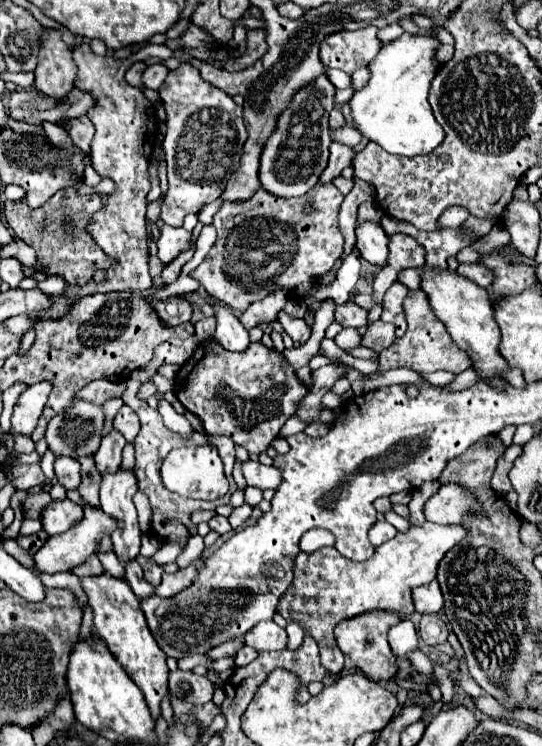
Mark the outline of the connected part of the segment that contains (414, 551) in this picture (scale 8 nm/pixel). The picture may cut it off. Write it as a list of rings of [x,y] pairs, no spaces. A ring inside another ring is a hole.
[[[425,522],[421,526],[411,526],[407,532],[401,532],[397,536],[393,536],[391,540],[383,542],[381,546],[377,546],[375,554],[365,562],[347,560],[335,548],[319,548],[311,554],[301,552],[295,560],[295,580],[293,580],[291,588],[287,588],[287,592],[281,596],[277,612],[281,612],[285,616],[285,620],[301,622],[305,632],[309,632],[319,644],[323,666],[327,670],[331,670],[333,674],[337,674],[343,668],[343,652],[339,652],[335,636],[333,636],[335,624],[345,620],[345,618],[353,618],[353,616],[359,616],[363,612],[369,612],[369,610],[393,610],[393,612],[399,612],[403,618],[411,616],[415,612],[415,604],[411,600],[411,590],[415,586],[423,586],[431,580],[435,580],[439,560],[455,544],[459,544],[459,540],[463,540],[463,536],[467,536],[467,528],[463,528],[463,524],[457,524],[457,526],[447,524],[445,526],[445,524]]]

